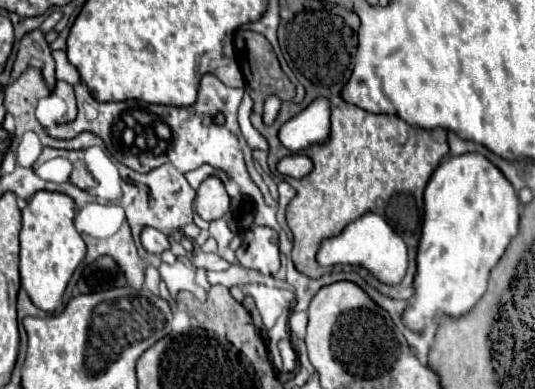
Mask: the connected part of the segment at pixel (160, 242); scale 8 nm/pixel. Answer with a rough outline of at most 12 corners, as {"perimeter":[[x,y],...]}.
{"perimeter":[[144,227],[140,243],[156,255],[170,247],[166,235]]}

